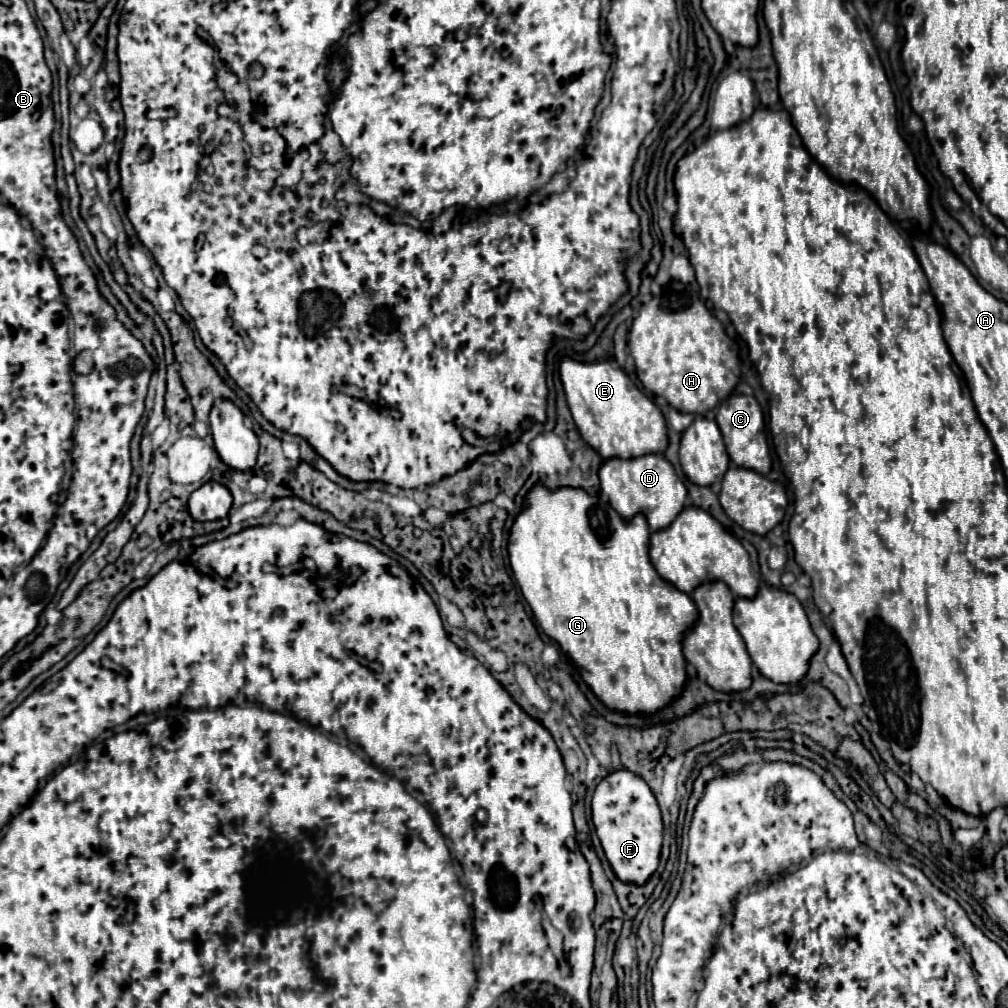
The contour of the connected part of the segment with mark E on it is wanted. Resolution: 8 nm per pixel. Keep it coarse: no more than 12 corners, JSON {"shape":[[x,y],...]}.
{"shape":[[564,359],[580,435],[602,457],[666,451],[662,411],[612,361]]}

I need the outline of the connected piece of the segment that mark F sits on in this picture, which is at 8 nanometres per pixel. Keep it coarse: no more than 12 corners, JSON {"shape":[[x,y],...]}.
{"shape":[[602,779],[592,823],[616,877],[644,885],[664,837],[646,781]]}

